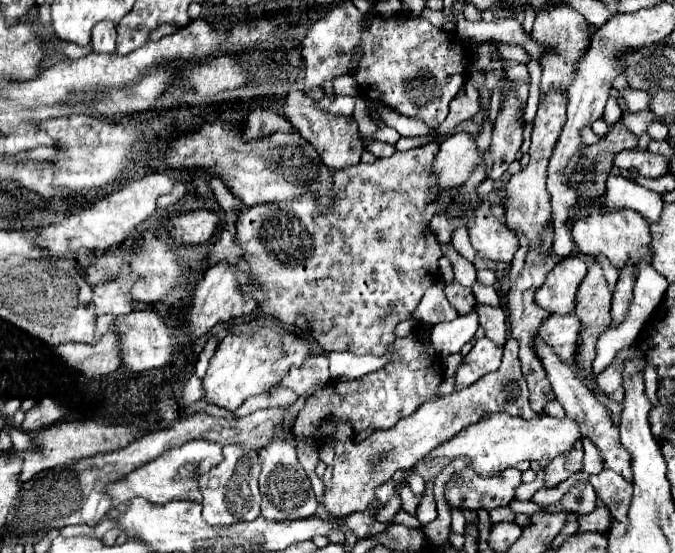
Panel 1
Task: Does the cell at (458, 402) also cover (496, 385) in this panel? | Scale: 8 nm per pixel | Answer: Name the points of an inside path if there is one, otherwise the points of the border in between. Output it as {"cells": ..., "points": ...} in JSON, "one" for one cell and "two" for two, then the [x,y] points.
{"cells":"one","points":[[478,393]]}

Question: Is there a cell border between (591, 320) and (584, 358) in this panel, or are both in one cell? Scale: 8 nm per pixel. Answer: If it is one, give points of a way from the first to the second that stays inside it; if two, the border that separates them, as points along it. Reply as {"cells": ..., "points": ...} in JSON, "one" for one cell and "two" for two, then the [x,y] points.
{"cells":"one","points":[[585,339]]}

